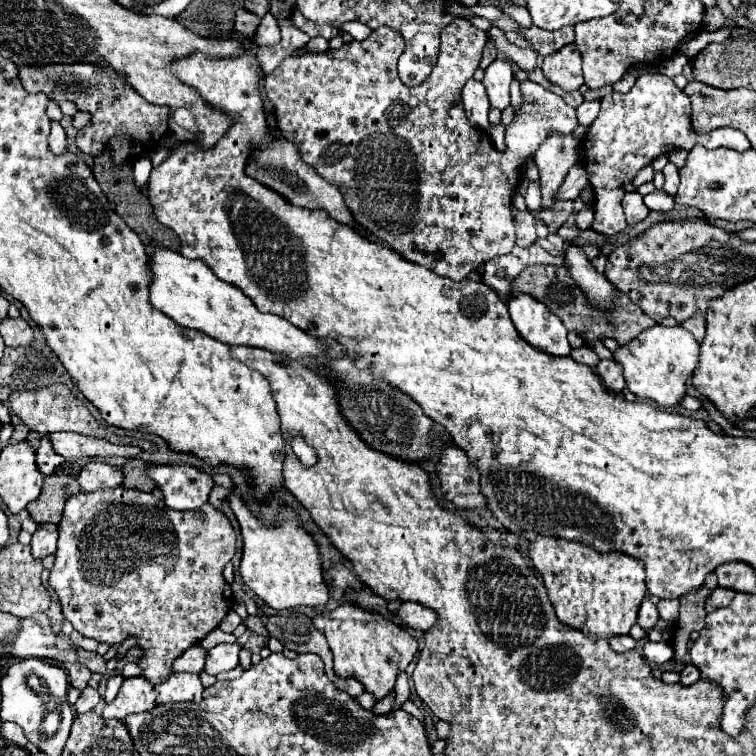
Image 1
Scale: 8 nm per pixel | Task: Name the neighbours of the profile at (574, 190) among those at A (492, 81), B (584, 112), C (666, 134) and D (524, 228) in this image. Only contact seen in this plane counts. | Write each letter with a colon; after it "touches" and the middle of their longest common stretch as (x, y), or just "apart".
A: apart
B: apart
C: touches (588, 172)
D: apart

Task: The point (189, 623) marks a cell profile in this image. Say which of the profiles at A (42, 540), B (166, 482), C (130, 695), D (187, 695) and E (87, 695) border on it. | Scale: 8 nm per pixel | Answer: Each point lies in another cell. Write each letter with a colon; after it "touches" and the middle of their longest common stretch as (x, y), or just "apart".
A: touches (57, 538)
B: touches (182, 510)
C: touches (148, 680)
D: touches (163, 680)
E: apart

